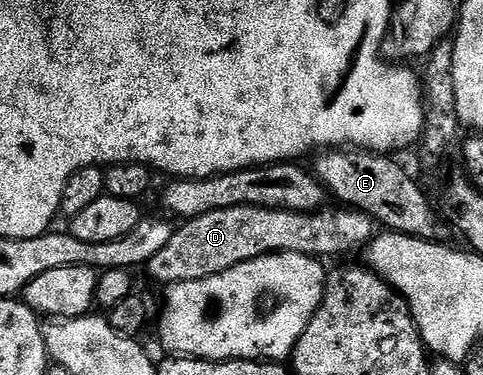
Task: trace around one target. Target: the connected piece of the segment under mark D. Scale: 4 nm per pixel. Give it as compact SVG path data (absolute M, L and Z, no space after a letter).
M252 204L213 210L180 223L173 238L145 266L162 286L197 282L213 278L241 262L268 256L274 252L296 252L306 256L343 256L354 248L362 249L377 235L377 225L363 212L346 206L324 207L317 212L286 212L280 208L255 208Z

